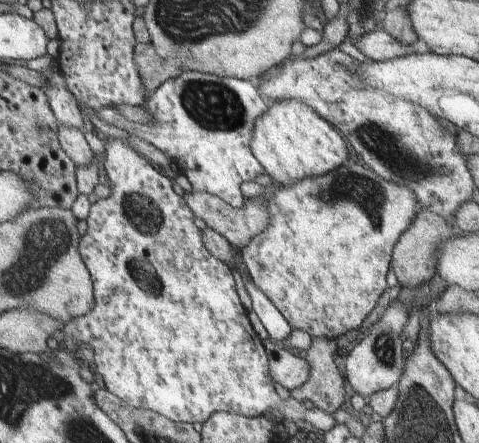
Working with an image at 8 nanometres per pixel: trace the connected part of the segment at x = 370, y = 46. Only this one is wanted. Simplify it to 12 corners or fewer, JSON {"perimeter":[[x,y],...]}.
{"perimeter":[[382,28],[355,44],[375,61],[404,57],[425,50],[395,39]]}

